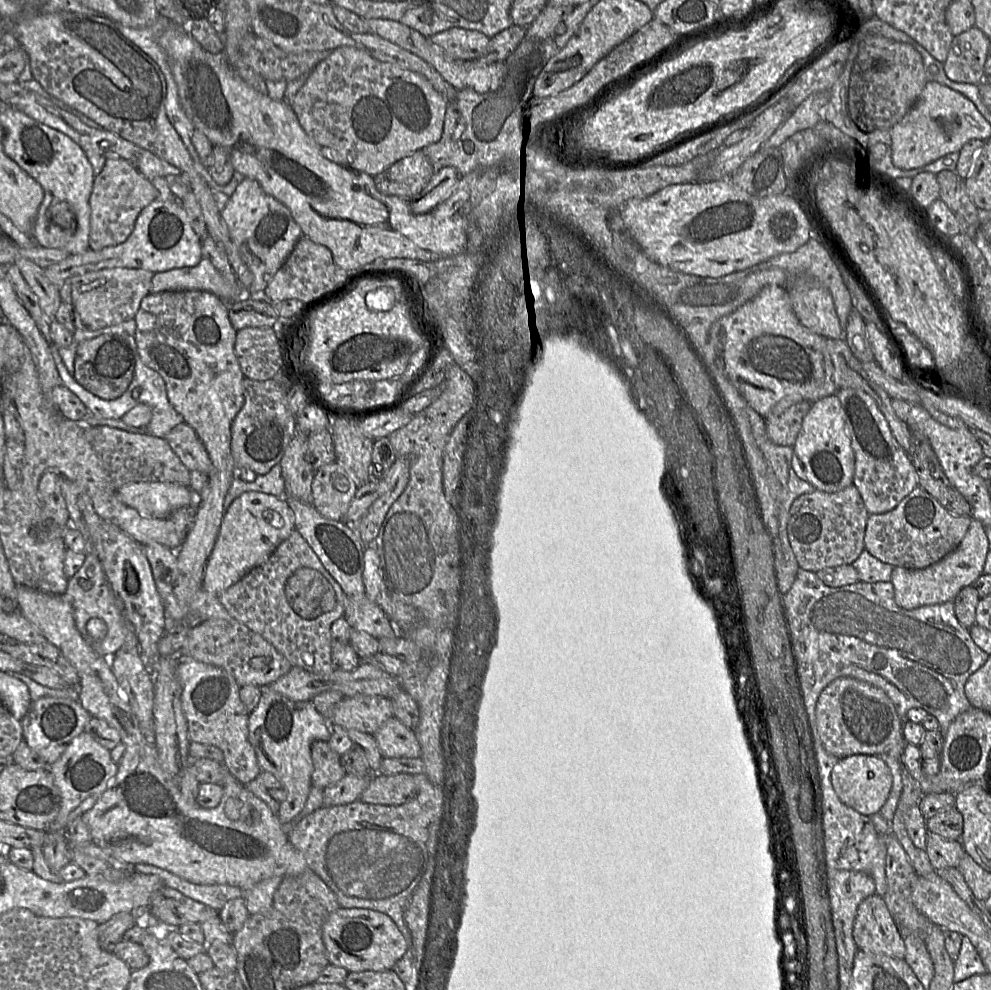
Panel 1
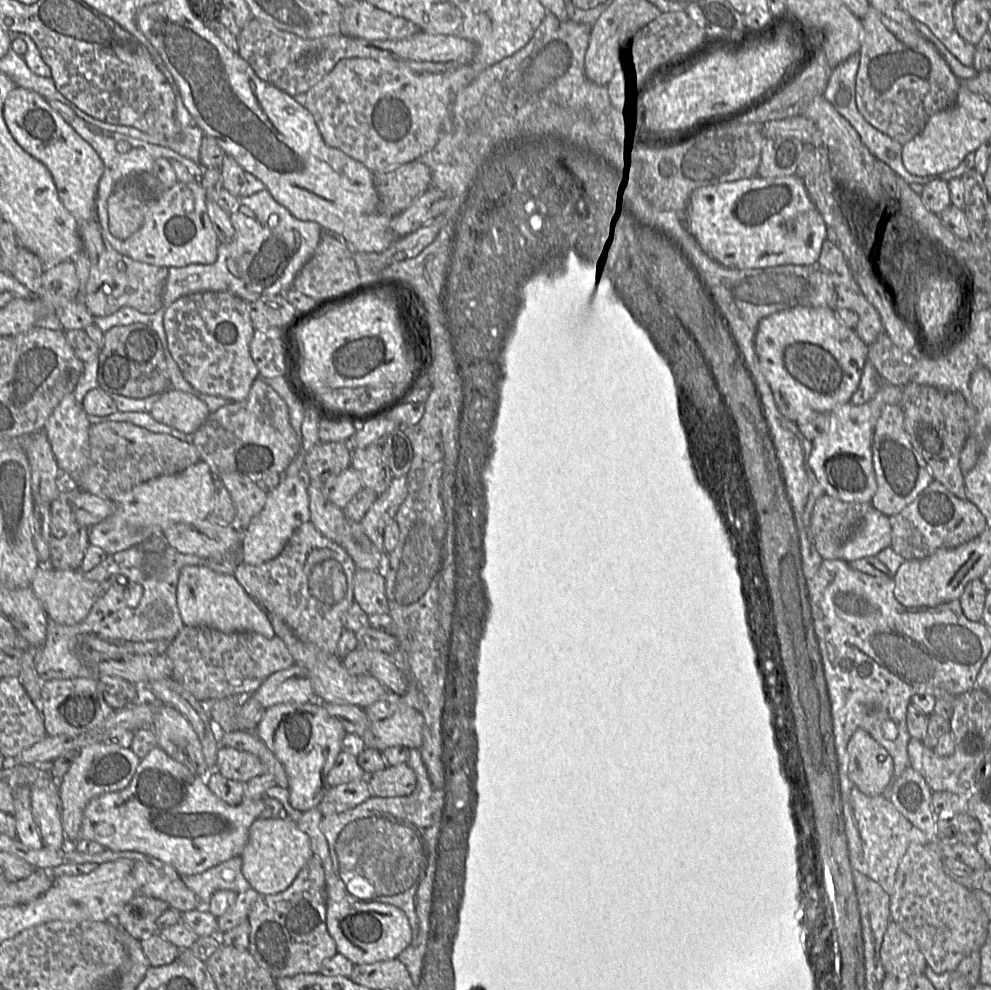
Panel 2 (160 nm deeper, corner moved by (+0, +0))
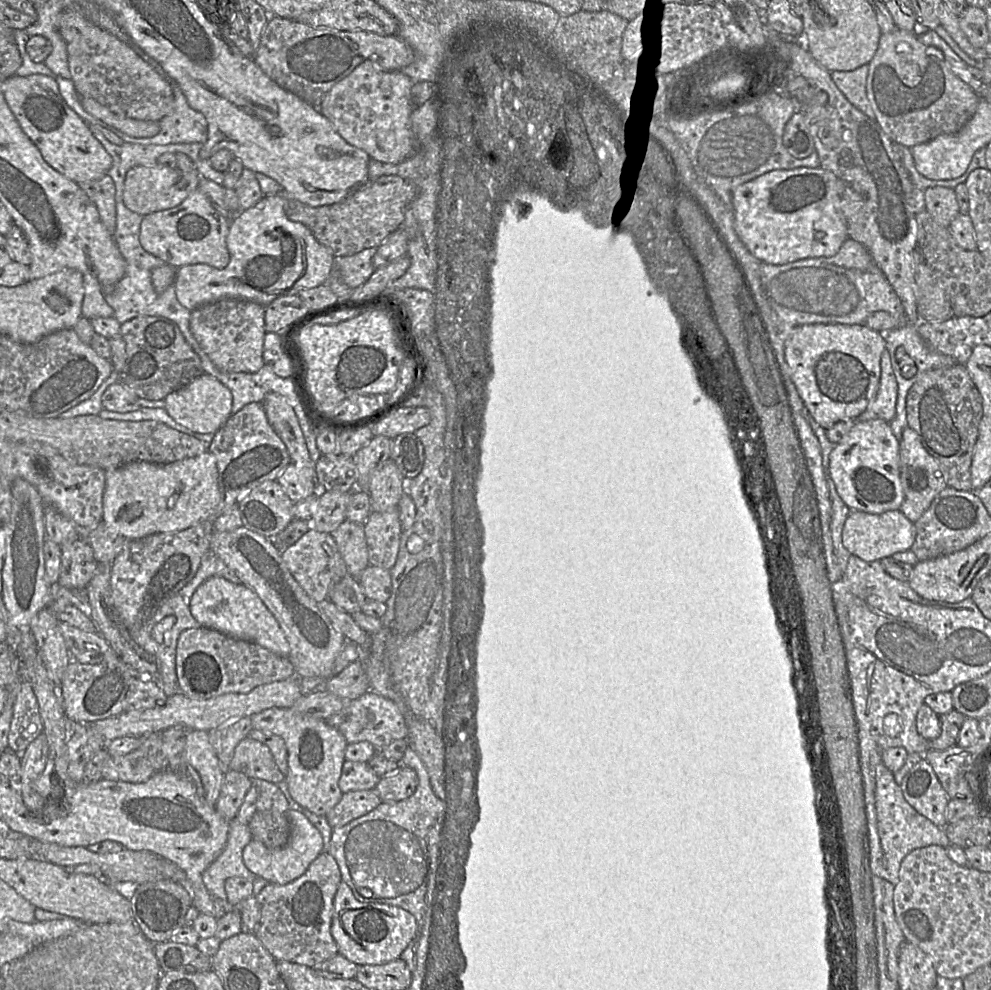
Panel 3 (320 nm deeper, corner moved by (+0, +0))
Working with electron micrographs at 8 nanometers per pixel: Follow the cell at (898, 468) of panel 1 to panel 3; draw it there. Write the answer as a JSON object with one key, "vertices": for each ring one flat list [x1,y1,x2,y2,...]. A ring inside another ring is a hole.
{"vertices":[[906,426,899,439,899,475,904,499,899,511,915,523,929,508,934,498,947,487,942,466,924,449,918,434]]}

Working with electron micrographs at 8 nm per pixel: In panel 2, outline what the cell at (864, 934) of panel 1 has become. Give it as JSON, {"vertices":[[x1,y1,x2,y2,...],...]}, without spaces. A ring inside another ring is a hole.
{"vertices":[[894,921,889,922,884,933,880,959,887,974,924,974,927,967,917,943]]}

